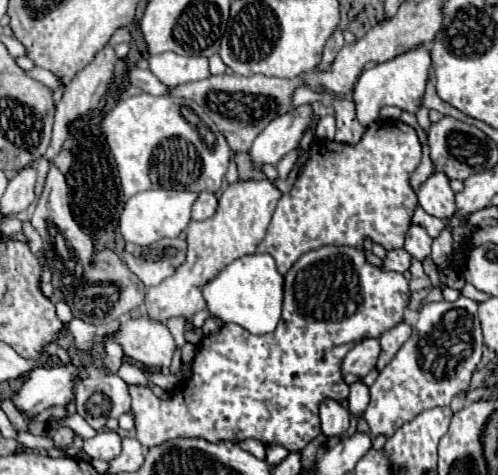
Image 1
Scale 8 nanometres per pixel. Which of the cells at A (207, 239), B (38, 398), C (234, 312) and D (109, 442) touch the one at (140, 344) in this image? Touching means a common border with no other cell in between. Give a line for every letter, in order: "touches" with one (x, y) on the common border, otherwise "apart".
A: touches (154, 319)
B: apart
C: apart
D: apart

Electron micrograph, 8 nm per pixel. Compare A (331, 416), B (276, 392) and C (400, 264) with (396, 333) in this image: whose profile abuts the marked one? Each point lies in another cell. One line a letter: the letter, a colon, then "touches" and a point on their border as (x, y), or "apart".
A: apart
B: touches (390, 328)
C: apart

